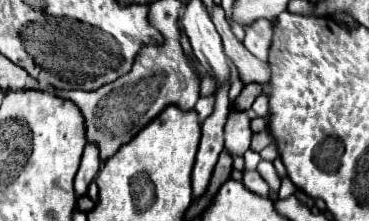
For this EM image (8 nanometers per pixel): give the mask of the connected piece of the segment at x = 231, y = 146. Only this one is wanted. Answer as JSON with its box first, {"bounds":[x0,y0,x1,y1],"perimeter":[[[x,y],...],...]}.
{"bounds":[224,110,252,156],"perimeter":[[[230,110],[230,116],[228,116],[226,128],[224,128],[224,136],[226,136],[226,146],[224,148],[232,156],[242,156],[250,148],[250,138],[252,138],[248,114]]]}

